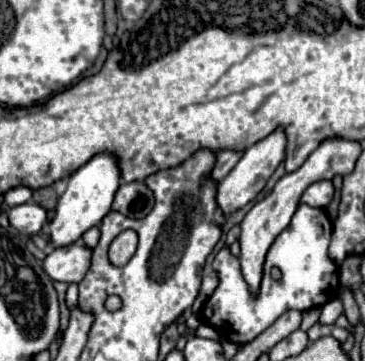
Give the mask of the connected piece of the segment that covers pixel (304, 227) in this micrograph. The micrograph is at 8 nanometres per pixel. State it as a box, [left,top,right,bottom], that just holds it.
[201,203,339,345]

